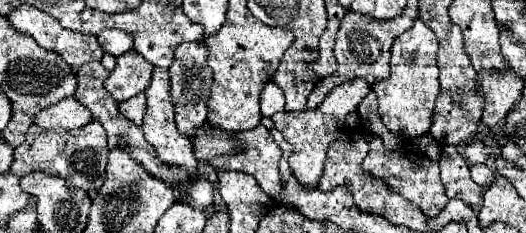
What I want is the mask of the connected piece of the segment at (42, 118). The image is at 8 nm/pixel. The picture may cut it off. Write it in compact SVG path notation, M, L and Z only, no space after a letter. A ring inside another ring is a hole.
M66 97L56 105L46 107L34 117L34 125L40 125L44 129L78 129L90 121L90 109L80 105L74 97Z

